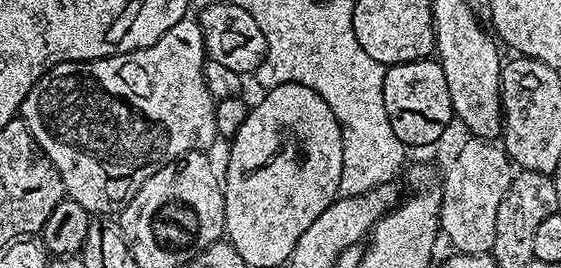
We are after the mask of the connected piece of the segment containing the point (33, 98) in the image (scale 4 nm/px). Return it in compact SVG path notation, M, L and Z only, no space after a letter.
M185 17L153 45L124 55L90 59L84 63L59 63L50 67L29 89L19 107L29 133L47 160L61 173L66 198L77 201L95 217L111 217L165 165L191 151L206 152L217 143L217 100L205 85L203 65L208 60L203 34L194 18Z

